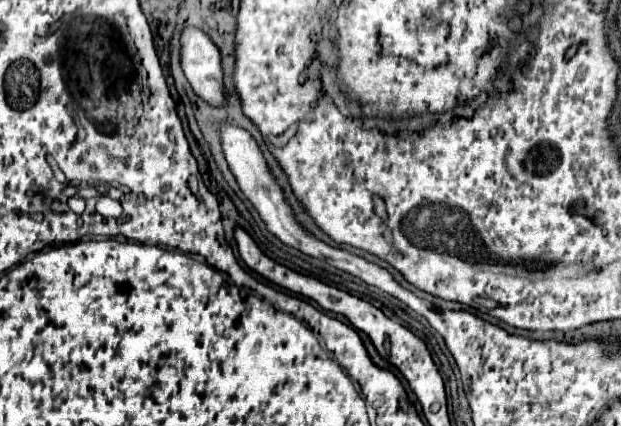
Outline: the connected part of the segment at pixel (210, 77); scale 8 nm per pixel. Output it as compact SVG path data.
M186 26L180 34L180 66L192 90L212 106L224 104L222 62L218 48L196 26Z

